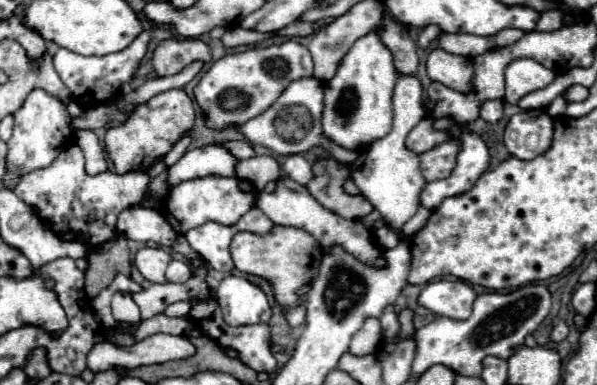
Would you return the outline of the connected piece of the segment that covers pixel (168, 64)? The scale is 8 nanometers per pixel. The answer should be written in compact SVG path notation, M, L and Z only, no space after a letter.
M166 39L156 47L152 55L152 67L158 77L168 77L180 73L194 61L210 63L210 59L210 47L200 39Z

